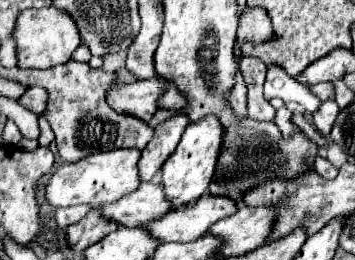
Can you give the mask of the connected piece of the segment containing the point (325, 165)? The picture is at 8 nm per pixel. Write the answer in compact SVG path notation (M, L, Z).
M316 156L314 158L314 162L312 162L312 166L310 166L312 170L316 170L322 178L334 178L336 176L336 170L330 166L330 162L328 160L324 160L324 158L320 158L320 156Z

